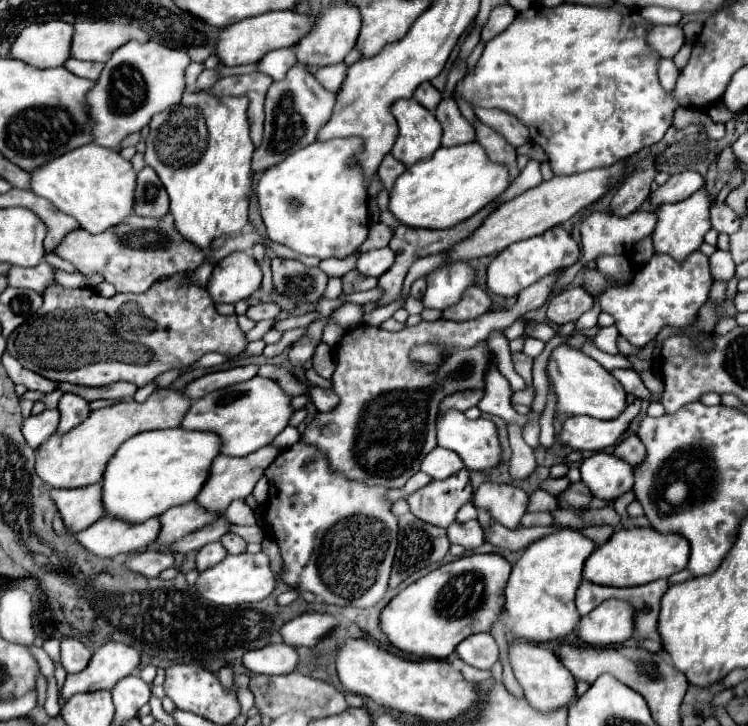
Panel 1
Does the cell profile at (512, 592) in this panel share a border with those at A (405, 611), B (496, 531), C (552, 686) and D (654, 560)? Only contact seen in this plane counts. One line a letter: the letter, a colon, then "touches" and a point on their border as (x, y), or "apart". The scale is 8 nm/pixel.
A: touches (505, 588)
B: touches (542, 537)
C: touches (524, 640)
D: touches (586, 561)

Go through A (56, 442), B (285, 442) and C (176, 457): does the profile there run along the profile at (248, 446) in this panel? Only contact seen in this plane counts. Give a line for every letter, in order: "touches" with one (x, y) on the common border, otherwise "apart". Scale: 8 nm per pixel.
A: touches (185, 414)
B: touches (277, 434)
C: touches (206, 430)

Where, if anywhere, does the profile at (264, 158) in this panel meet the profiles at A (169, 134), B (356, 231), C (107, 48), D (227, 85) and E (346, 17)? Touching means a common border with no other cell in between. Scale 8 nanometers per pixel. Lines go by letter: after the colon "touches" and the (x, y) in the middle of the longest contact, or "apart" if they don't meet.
A: touches (250, 162)
B: touches (289, 155)
C: apart
D: touches (264, 115)
E: touches (306, 66)

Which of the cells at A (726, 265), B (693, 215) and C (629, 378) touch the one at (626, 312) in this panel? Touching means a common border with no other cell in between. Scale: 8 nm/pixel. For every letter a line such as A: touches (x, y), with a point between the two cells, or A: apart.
A: touches (710, 269)
B: touches (674, 257)
C: apart

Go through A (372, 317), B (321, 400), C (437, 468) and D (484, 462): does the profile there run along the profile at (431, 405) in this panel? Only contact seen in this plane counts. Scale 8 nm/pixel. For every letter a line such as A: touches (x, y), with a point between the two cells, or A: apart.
A: touches (371, 325)
B: touches (337, 404)
C: touches (426, 455)
D: touches (436, 430)

